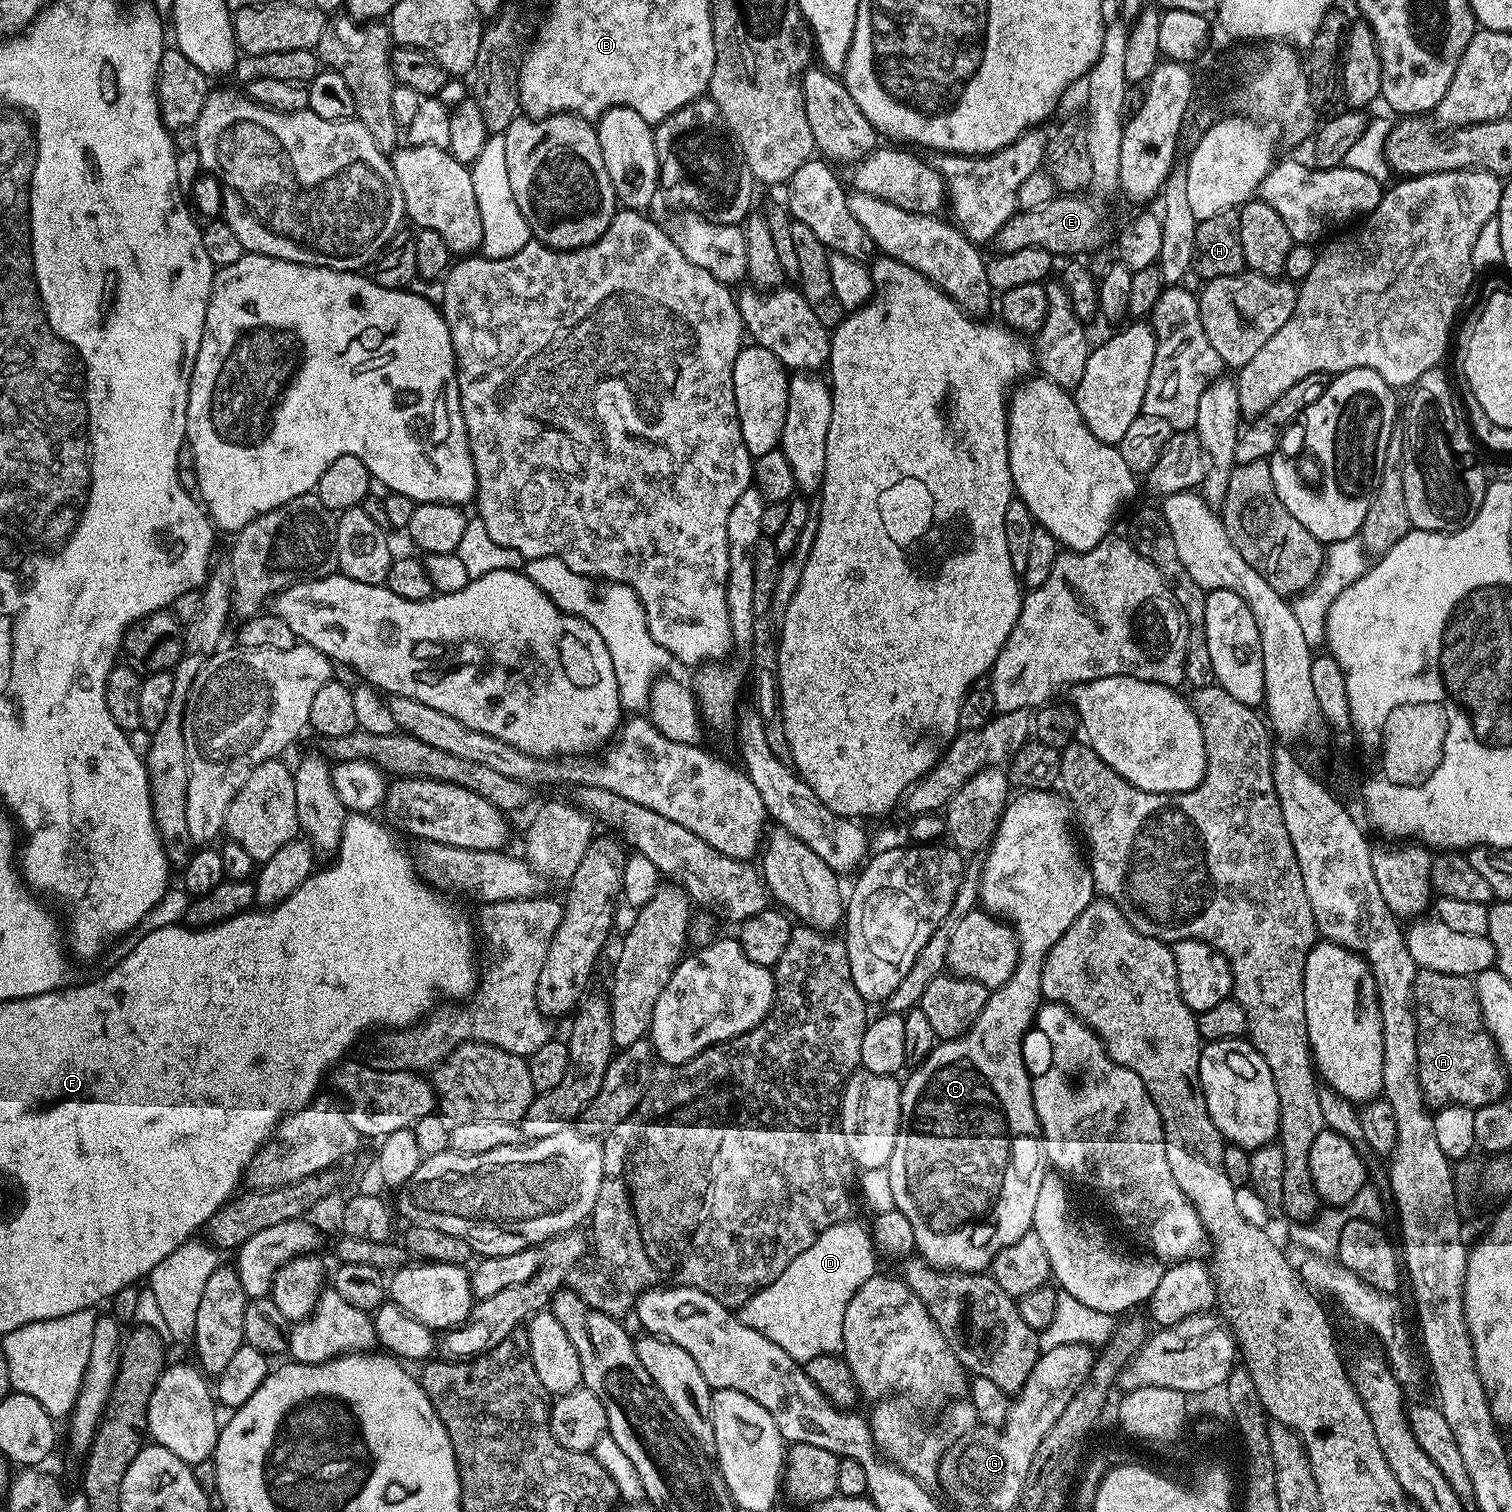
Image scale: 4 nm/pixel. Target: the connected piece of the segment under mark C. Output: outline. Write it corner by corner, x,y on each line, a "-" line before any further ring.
1049,790
1049,791
1047,791
1047,792
1020,792
1020,793
1019,793
1019,794
1016,794
1016,795
1013,795
1013,796
1012,796
1012,797
1011,797
1011,799
1009,799
1009,801
1008,801
1008,805
1006,805
1006,806
1005,806
1005,808
1004,808
1004,813
1003,813
1003,814
1002,814
1002,818
1001,818
1001,819
1000,819
1000,824
999,824
999,826
997,826
997,828
996,828
996,837
995,837
995,838
993,838
993,839
992,839
992,843
991,843
991,845
990,845
990,847
989,847
989,848
988,848
988,849
987,849
987,852
986,852
986,855
985,855
985,856
984,856
984,857
983,857
983,859
984,859
984,858
985,858
985,860
982,860
982,867
981,867
981,870
980,870
980,898
979,898
979,903
980,903
980,904
981,904
981,905
982,905
982,908
983,908
983,911
986,911
986,912
991,912
991,913
992,913
992,915
993,915
993,916
995,916
995,917
997,917
997,918
999,918
999,919
1001,919
1001,920
1003,920
1003,921
1005,921
1005,922
1007,922
1007,923
1009,923
1009,924
1011,924
1011,925
1012,925
1012,927
1013,927
1013,928
1015,928
1015,929
1016,929
1016,941
1017,941
1017,942
1018,942
1018,950
1019,950
1019,951
1020,951
1020,957
1019,957
1019,958
1018,958
1018,962
1017,962
1017,963
1016,963
1016,965
1015,965
1015,966
1014,966
1014,974
1010,974
1010,978
1009,978
1009,979
1008,979
1008,980
1007,980
1007,981
1006,981
1006,982
1005,982
1005,984
1003,984
1003,986
1001,986
1001,988
997,988
997,989
995,989
995,991
993,991
993,992
992,992
992,993
991,993
991,995
989,995
989,997
988,997
988,1001
987,1001
987,1002
986,1002
986,1006
982,1006
982,1012
981,1012
981,1013
980,1013
980,1014
978,1014
978,1018
977,1018
977,1019
976,1019
976,1020
975,1020
975,1021
974,1021
974,1022
973,1022
973,1024
971,1024
971,1026
970,1026
970,1027
968,1027
968,1029
967,1029
967,1030
966,1030
966,1031
965,1031
965,1032
963,1032
963,1034
961,1034
961,1036
955,1036
955,1037
954,1037
954,1039
953,1039
953,1040
940,1040
940,1041
939,1041
939,1043
937,1043
937,1045
936,1045
936,1047
934,1047
934,1048
932,1048
932,1049
931,1049
931,1050
930,1050
930,1054
929,1054
929,1055
928,1055
928,1057
926,1057
926,1058
925,1058
925,1059
924,1059
924,1060
923,1060
923,1062
922,1062
922,1063
920,1063
920,1064
918,1064
918,1065
915,1065
915,1067
913,1067
913,1068
912,1068
912,1069
911,1069
911,1071
912,1071
912,1073
910,1073
910,1074
909,1074
909,1076
908,1076
908,1077
906,1077
906,1078
905,1078
905,1077
903,1077
903,1080
902,1080
902,1083
901,1083
901,1086
900,1086
900,1125
899,1125
899,1126
898,1126
898,1138
894,1138
894,1154
890,1154
890,1162
889,1162
889,1163
888,1163
888,1166
887,1166
887,1168
888,1168
888,1170
889,1170
889,1174
890,1174
890,1185
891,1185
891,1193
892,1193
892,1194
894,1194
894,1202
895,1202
895,1204
896,1204
896,1205
895,1205
895,1208
897,1208
897,1209
898,1209
898,1211
899,1211
899,1212
901,1212
901,1213
902,1213
902,1214
906,1214
906,1218
907,1218
907,1219
908,1219
908,1220
909,1220
909,1222
910,1222
910,1226
911,1226
911,1228
912,1228
912,1229
913,1229
913,1230
914,1230
914,1242
915,1242
915,1243
916,1243
916,1252
917,1252
917,1253
918,1253
918,1256
919,1256
919,1259
921,1259
921,1260
924,1260
924,1261
925,1261
925,1262
926,1262
926,1263
928,1263
928,1264
931,1264
931,1265
932,1265
932,1267
933,1267
933,1268
938,1268
938,1269
941,1269
941,1270
943,1270
943,1271
946,1271
946,1272
984,1272
984,1271
985,1271
985,1270
988,1270
988,1269
991,1269
991,1266
992,1266
992,1260
993,1260
993,1259
994,1259
994,1258
995,1258
995,1256
997,1256
997,1254
999,1254
999,1252
1001,1252
1001,1250
1003,1250
1003,1248
1009,1248
1009,1247
1010,1247
1010,1246
1011,1246
1011,1245
1012,1245
1012,1244
1013,1244
1013,1243
1014,1243
1014,1242
1018,1242
1018,1238
1022,1238
1022,1234
1026,1234
1026,1233
1027,1233
1027,1232
1030,1232
1030,1231
1032,1231
1032,1223
1033,1223
1033,1222
1034,1222
1034,1205
1036,1205
1036,1202
1037,1202
1037,1199
1038,1199
1038,1189
1039,1189
1039,1188
1040,1188
1040,1187
1041,1187
1041,1186
1042,1186
1042,1178
1043,1178
1043,1177
1044,1177
1044,1174
1045,1174
1045,1171
1046,1171
1046,1157
1045,1157
1045,1154
1044,1154
1044,1145
1043,1145
1043,1143
1042,1143
1042,1133
1041,1133
1041,1130
1040,1130
1040,1123
1039,1123
1039,1122
1038,1122
1038,1118
1037,1118
1037,1117
1036,1117
1036,1111
1035,1111
1035,1110
1034,1110
1034,1102
1033,1102
1033,1101
1032,1101
1032,1082
1033,1082
1033,1077
1032,1077
1032,1076
1031,1076
1031,1075
1029,1075
1029,1076
1028,1076
1028,1068
1027,1068
1027,1066
1026,1066
1026,1065
1024,1065
1024,1035
1026,1035
1026,1034
1027,1034
1027,1032
1028,1032
1028,1028
1029,1028
1029,1032
1030,1032
1030,1029
1031,1029
1031,1028
1032,1028
1032,1027
1033,1027
1033,1024
1034,1024
1034,1021
1035,1021
1035,1018
1036,1018
1036,1010
1037,1010
1037,1008
1039,1008
1039,1007
1040,1007
1040,1005
1041,1005
1041,1003
1042,1003
1042,997
1041,997
1041,995
1040,995
1040,967
1042,967
1042,966
1043,966
1043,964
1044,964
1044,959
1045,959
1045,958
1046,958
1046,954
1048,954
1048,953
1049,953
1049,952
1050,952
1050,950
1051,950
1051,949
1052,949
1052,947
1053,947
1053,946
1054,946
1054,942
1058,942
1058,938
1062,938
1062,934
1066,934
1066,930
1070,930
1070,926
1071,926
1071,925
1072,925
1072,923
1073,923
1073,922
1074,922
1074,918
1078,918
1078,914
1082,914
1082,910
1086,910
1086,906
1090,906
1090,905
1091,905
1091,904
1092,904
1092,901
1093,901
1093,899
1094,899
1094,889
1093,889
1093,886
1092,886
1092,869
1091,869
1091,867
1090,867
1090,864
1089,864
1089,861
1088,861
1088,860
1087,860
1087,859
1086,859
1086,856
1085,856
1085,853
1084,853
1084,852
1083,852
1083,851
1082,851
1082,848
1081,848
1081,845
1080,845
1080,844
1079,844
1079,843
1078,843
1078,840
1077,840
1077,844
1078,844
1078,845
1076,845
1076,840
1075,840
1075,838
1074,838
1074,837
1072,837
1072,828
1073,828
1073,832
1074,832
1074,813
1073,813
1073,810
1072,810
1072,805
1071,805
1071,804
1069,804
1069,803
1068,803
1068,801
1067,801
1067,799
1065,799
1065,797
1064,797
1064,796
1063,796
1063,795
1061,795
1061,793
1060,793
1060,792
1059,792
1059,791
1056,791
1056,790

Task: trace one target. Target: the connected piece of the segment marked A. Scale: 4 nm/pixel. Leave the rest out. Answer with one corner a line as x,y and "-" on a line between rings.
1421,968
1416,973
1412,998
1416,1005
1418,1030
1418,1082
1424,1091
1425,1101
1432,1106
1464,1104
1473,1110
1503,1101
1510,1076
1505,1072
1500,1052
1484,1024
1484,1016
1480,1013
1480,1003
1476,997
1475,983
1467,976
1438,974
1438,970

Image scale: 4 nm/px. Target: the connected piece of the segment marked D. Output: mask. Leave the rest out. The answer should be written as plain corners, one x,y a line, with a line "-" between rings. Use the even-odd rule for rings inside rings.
849,1218
843,1224
830,1226
774,1282
753,1294
738,1310
743,1324
766,1334
790,1358
801,1362
818,1358
818,1354
839,1353
844,1347
842,1318
846,1318
846,1306
850,1306
850,1298
854,1298
858,1286
878,1272
878,1253
871,1233
865,1225
863,1228
854,1221

